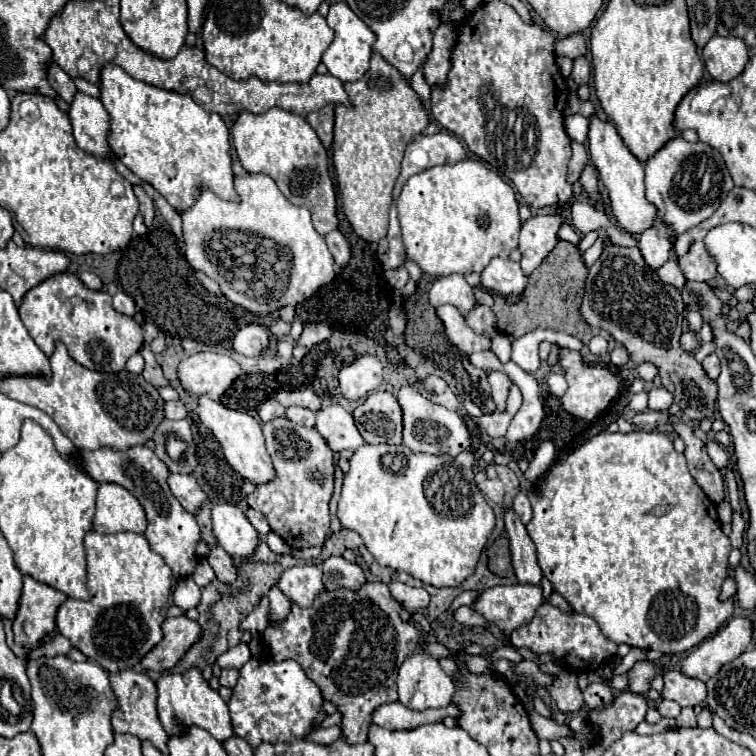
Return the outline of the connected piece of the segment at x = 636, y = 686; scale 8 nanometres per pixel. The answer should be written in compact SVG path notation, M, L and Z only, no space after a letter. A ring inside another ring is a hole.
M640 661L640 663L636 663L636 665L628 671L628 677L630 677L630 687L628 687L628 689L630 689L632 693L644 695L644 693L650 689L648 681L650 681L656 673L660 673L660 669L658 669L654 663L650 663L650 661Z

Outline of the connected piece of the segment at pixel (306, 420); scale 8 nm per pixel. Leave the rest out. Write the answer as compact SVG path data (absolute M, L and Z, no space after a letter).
M288 407L286 409L286 417L298 425L304 425L304 427L314 427L314 413L310 409L304 409L304 407Z

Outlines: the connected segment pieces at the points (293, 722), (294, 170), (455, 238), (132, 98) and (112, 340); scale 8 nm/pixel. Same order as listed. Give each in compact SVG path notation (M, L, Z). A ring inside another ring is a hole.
M250 659L240 669L240 679L232 689L232 699L228 703L234 733L246 739L252 747L260 743L292 741L302 739L312 731L312 725L322 721L326 715L320 709L322 695L320 689L306 677L300 665L292 659L280 663L268 663Z
M280 107L260 115L242 111L232 127L232 145L248 173L264 173L272 177L292 205L306 207L312 213L314 229L320 235L326 235L338 227L336 193L328 171L328 155L316 131L304 117Z
M464 159L454 165L436 165L410 177L398 197L398 219L402 227L406 255L432 277L470 271L480 273L492 257L508 257L510 251L518 247L518 233L522 223L518 217L514 189L504 181L498 171L476 159Z
M104 63L104 67L100 69L100 101L102 101L104 109L106 109L108 115L110 115L108 145L110 145L110 149L114 151L114 155L116 155L134 175L138 175L144 183L150 183L150 185L152 185L152 187L154 187L154 189L156 189L156 191L178 211L178 213L184 211L184 209L188 209L188 207L194 203L194 199L198 197L198 187L200 187L200 185L212 189L212 191L214 191L218 197L222 197L222 199L238 201L238 195L236 195L234 185L232 185L234 173L232 173L232 157L230 157L230 131L228 131L228 127L224 125L224 121L222 121L222 117L220 117L218 113L208 113L208 111L204 111L202 105L198 105L190 95L180 95L180 93L174 93L174 91L158 89L158 87L148 85L148 83L144 83L144 81L132 79L128 73L124 73L124 69L120 69L118 65L112 65L112 63Z
M56 273L36 287L32 287L20 307L20 319L30 331L36 345L52 355L54 341L60 339L74 361L94 369L116 373L124 369L124 363L142 347L142 329L132 317L120 317L112 307L112 297L104 291L88 289L74 273Z

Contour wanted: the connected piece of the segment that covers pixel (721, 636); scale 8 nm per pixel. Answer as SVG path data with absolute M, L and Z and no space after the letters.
M732 617L712 639L702 641L684 661L682 673L700 681L714 677L722 665L734 661L752 641L754 623L748 617Z

